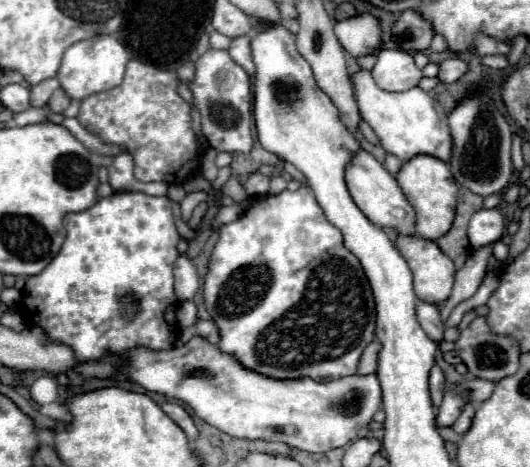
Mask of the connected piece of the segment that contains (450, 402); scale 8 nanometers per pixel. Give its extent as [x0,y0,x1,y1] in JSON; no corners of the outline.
[438,378,494,426]

